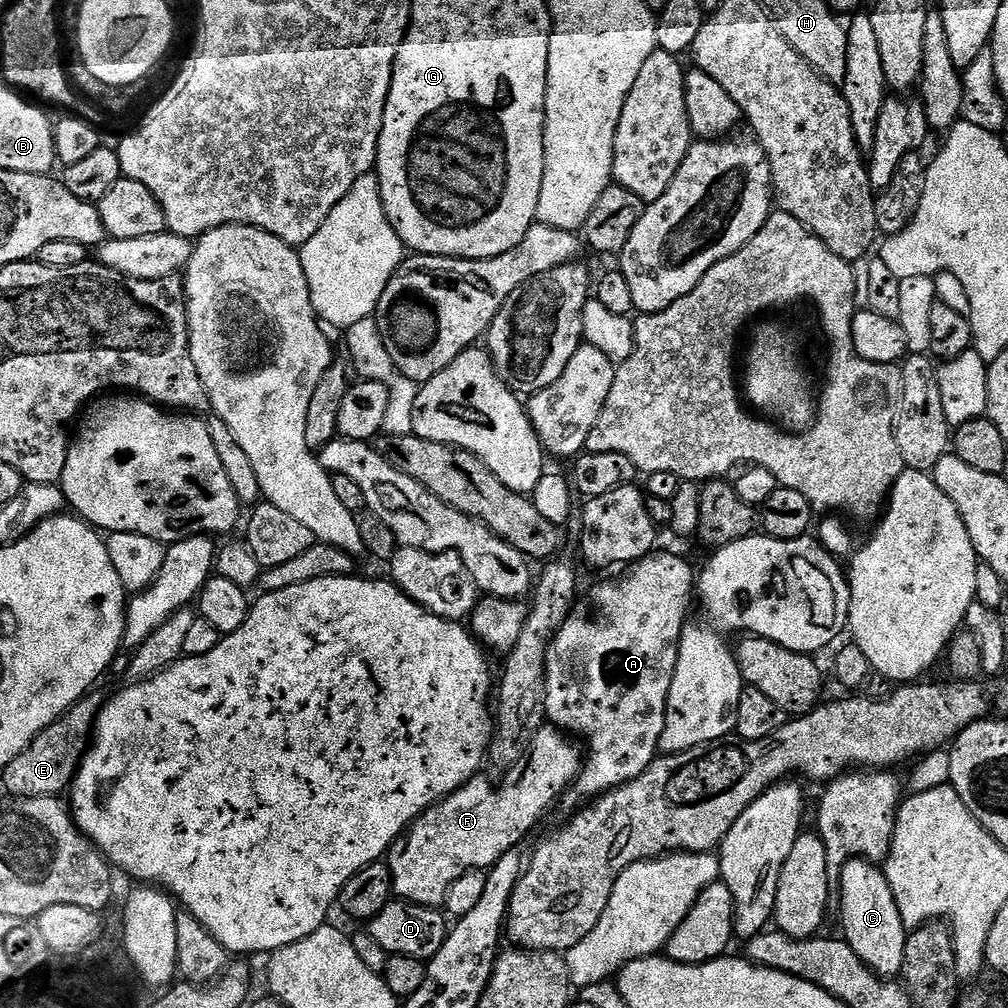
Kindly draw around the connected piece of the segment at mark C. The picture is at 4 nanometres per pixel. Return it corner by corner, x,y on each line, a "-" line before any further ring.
851,860
840,869
838,881
840,887
840,924
844,927
843,939
862,958
862,962
877,976
896,978
904,970
904,951
908,941
909,929
904,927
902,914
898,914
898,902
894,902
894,894
890,890
890,882
884,876
883,867
870,860

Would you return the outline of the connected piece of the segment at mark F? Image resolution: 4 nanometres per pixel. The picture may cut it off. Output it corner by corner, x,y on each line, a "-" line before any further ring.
545,726
540,728
538,734
534,734
532,745
530,745
528,751
525,752
524,759
521,760
520,763
515,764
513,768
509,768
503,773
504,781
502,781
497,788
484,777
484,774
477,774
473,776
472,779
465,782
458,790
454,790
449,796
445,796
443,800
437,800
436,803
431,804
428,809
426,809
426,811
413,822
413,824
409,824
407,832
397,838
392,844
392,847
388,850
386,863
390,872
390,878
392,879
393,893
395,893
395,895
401,900
410,901
411,904
421,904
422,906
430,906
431,908
440,908
441,905
443,905
446,894
450,890
450,886
454,886
454,882
458,882
458,878
462,878
462,874
487,870
491,868
500,857
505,856
507,852
511,852
517,846
520,846
516,844
522,843
523,840
535,830
536,823
538,823
539,820
551,810
552,803
554,803
555,800
567,790
567,788
569,791
570,785
580,774
580,769
582,767
582,752
581,749
579,752
571,742
573,743
573,741
569,739
561,729
555,726

